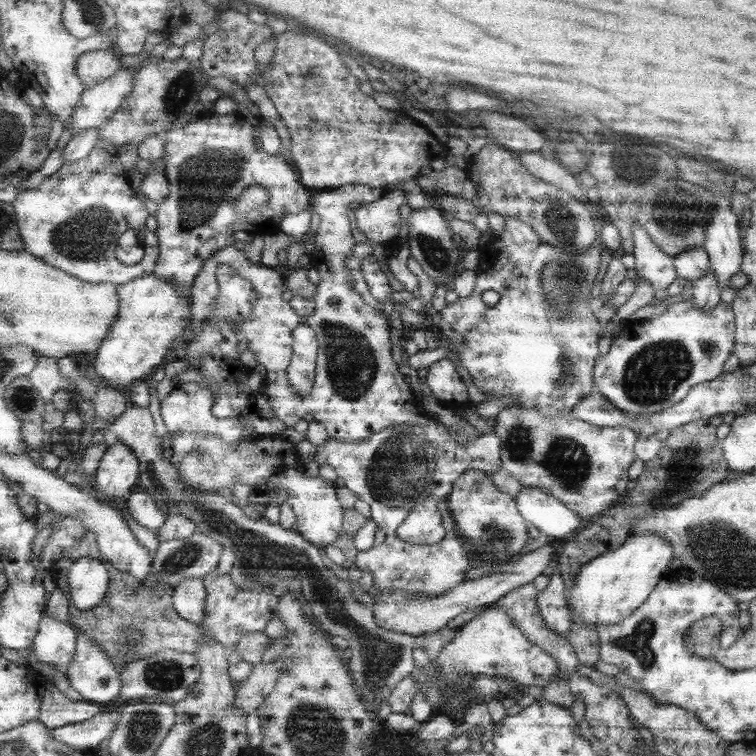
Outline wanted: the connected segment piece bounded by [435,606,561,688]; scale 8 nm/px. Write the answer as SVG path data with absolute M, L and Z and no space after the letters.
M489 606L479 611L476 618L460 627L458 634L444 645L435 659L440 666L440 679L443 687L458 684L466 676L492 676L501 680L514 680L522 687L546 687L555 678L560 677L557 662L545 650L526 639L518 630L502 607Z

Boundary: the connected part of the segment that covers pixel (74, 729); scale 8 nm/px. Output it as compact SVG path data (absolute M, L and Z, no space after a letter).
M122 708L117 711L100 713L83 723L71 724L52 729L52 736L71 744L78 750L98 750L112 738L117 729Z

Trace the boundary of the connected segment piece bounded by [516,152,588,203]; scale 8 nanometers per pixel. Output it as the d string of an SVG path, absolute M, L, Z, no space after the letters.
M540 152L520 153L517 154L516 158L520 158L520 164L532 176L548 184L557 186L579 202L588 203L586 189L580 183L578 177L573 175L569 170L566 170L555 158L545 158Z

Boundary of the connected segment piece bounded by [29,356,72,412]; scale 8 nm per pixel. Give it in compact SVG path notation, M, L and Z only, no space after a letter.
M43 356L40 359L40 363L38 363L38 368L33 370L29 377L38 389L38 392L46 399L48 412L54 412L54 408L56 408L55 394L61 388L72 388L72 385L68 384L66 377L60 372L58 359Z

